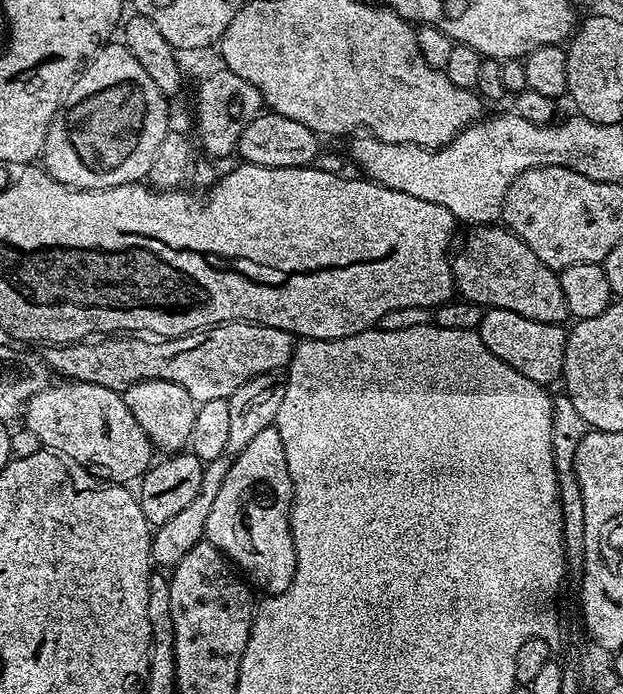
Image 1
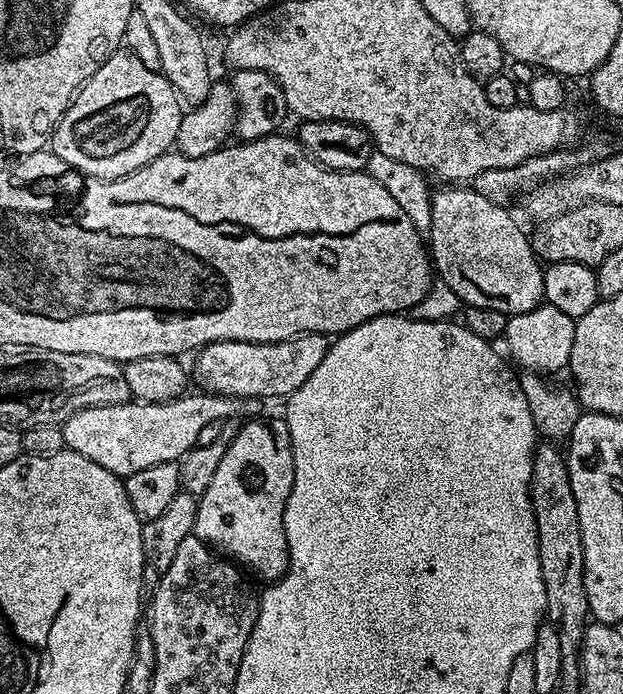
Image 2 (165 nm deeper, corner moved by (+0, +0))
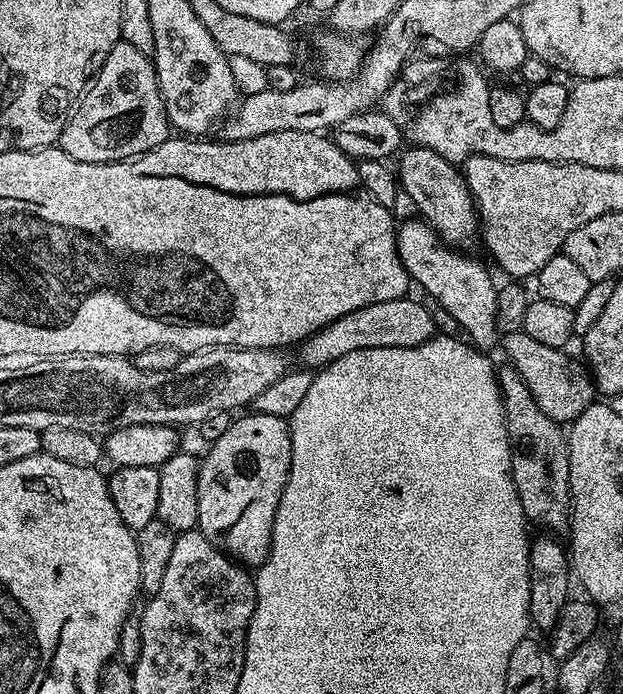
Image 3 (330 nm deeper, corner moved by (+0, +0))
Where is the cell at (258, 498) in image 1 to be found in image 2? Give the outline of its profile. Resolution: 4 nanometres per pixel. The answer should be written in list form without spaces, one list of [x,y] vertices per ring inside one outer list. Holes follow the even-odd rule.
[[[252,418],[239,425],[214,479],[198,498],[194,535],[229,561],[252,568],[253,577],[275,582],[288,572],[284,511],[294,486],[294,454],[288,423],[283,418],[264,419]]]

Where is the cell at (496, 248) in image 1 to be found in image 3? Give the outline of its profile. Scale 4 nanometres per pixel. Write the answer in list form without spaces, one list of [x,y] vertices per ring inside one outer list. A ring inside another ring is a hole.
[[[408,146],[399,153],[398,184],[403,195],[412,199],[419,215],[451,246],[464,246],[478,236],[476,203],[464,182],[464,173],[452,161],[429,148]]]

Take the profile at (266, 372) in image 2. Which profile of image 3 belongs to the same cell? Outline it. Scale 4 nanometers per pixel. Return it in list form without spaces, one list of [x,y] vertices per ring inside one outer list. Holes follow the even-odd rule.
[[[412,299],[374,302],[370,306],[362,306],[362,310],[350,310],[350,314],[342,314],[342,318],[330,322],[299,345],[299,363],[309,370],[319,370],[343,358],[345,354],[354,354],[354,350],[422,346],[422,342],[437,335],[438,328],[431,310]]]

